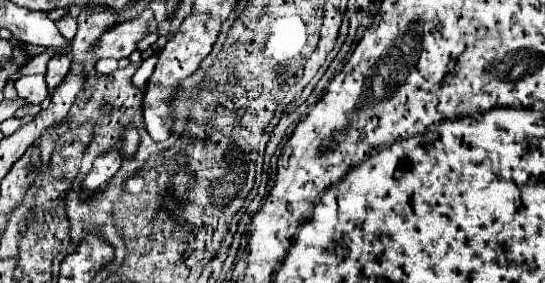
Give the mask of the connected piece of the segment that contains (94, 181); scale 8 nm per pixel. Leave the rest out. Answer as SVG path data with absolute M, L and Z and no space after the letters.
M110 150L108 154L96 158L92 170L86 174L86 178L82 182L82 190L86 190L86 192L98 190L118 172L118 168L120 168L120 158L118 158L116 150Z

